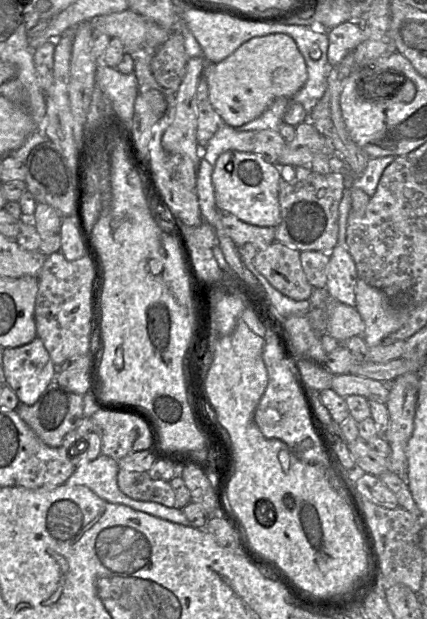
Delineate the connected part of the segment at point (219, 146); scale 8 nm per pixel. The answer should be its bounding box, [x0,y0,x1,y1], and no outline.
[202,123,255,167]

